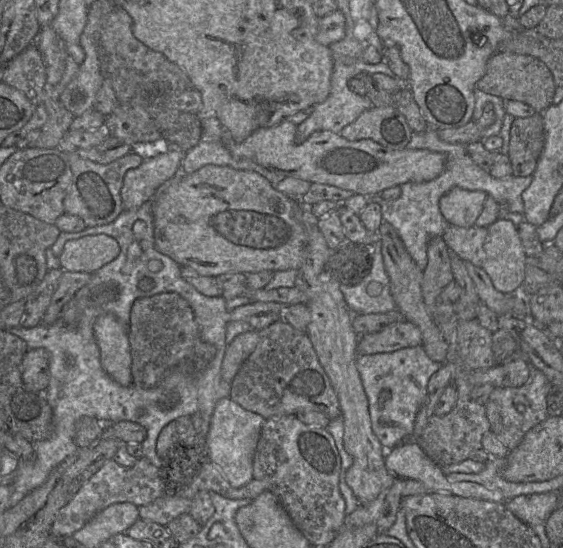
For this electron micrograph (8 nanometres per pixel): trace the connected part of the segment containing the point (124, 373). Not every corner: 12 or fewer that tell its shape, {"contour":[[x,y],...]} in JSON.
{"contour":[[113,314],[93,329],[104,371],[132,385],[128,328]]}

